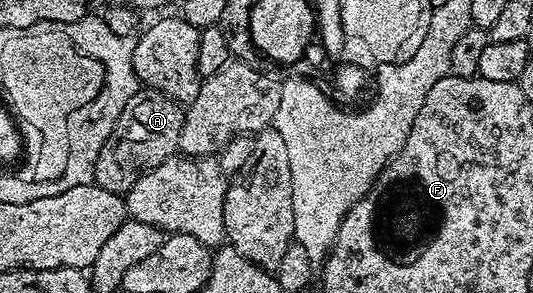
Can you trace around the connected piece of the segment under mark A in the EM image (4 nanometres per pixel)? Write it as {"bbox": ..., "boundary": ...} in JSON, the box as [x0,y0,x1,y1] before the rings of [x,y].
{"bbox":[93,87,184,194],"boundary":[[[144,87],[135,92],[133,98],[125,102],[125,110],[121,110],[114,132],[109,134],[97,154],[97,162],[93,166],[94,183],[110,192],[125,194],[143,173],[171,159],[179,152],[184,111],[184,105],[178,100],[155,88]]]}

